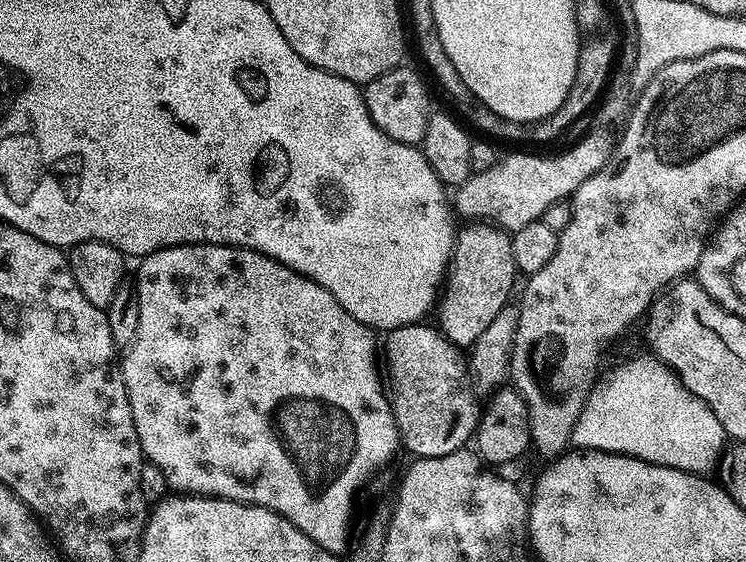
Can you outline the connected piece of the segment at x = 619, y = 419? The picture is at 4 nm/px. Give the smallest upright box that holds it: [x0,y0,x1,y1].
[571,355,726,474]

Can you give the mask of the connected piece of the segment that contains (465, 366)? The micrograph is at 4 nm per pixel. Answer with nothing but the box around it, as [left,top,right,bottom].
[382,322,482,458]

